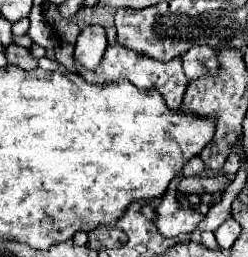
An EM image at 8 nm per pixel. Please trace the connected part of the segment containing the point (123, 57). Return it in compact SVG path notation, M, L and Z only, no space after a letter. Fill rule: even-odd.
M108 45L106 53L104 53L104 61L102 61L102 67L98 67L96 71L86 71L82 69L78 63L76 63L76 69L80 71L80 75L90 81L92 85L110 85L110 83L116 83L120 79L128 79L130 83L134 83L136 87L140 89L156 89L166 105L172 109L172 111L178 111L180 105L182 105L182 97L186 93L186 87L188 87L188 79L182 71L182 59L176 57L168 63L164 61L156 61L152 57L146 57L142 53L136 53L136 51L130 51L122 45Z

